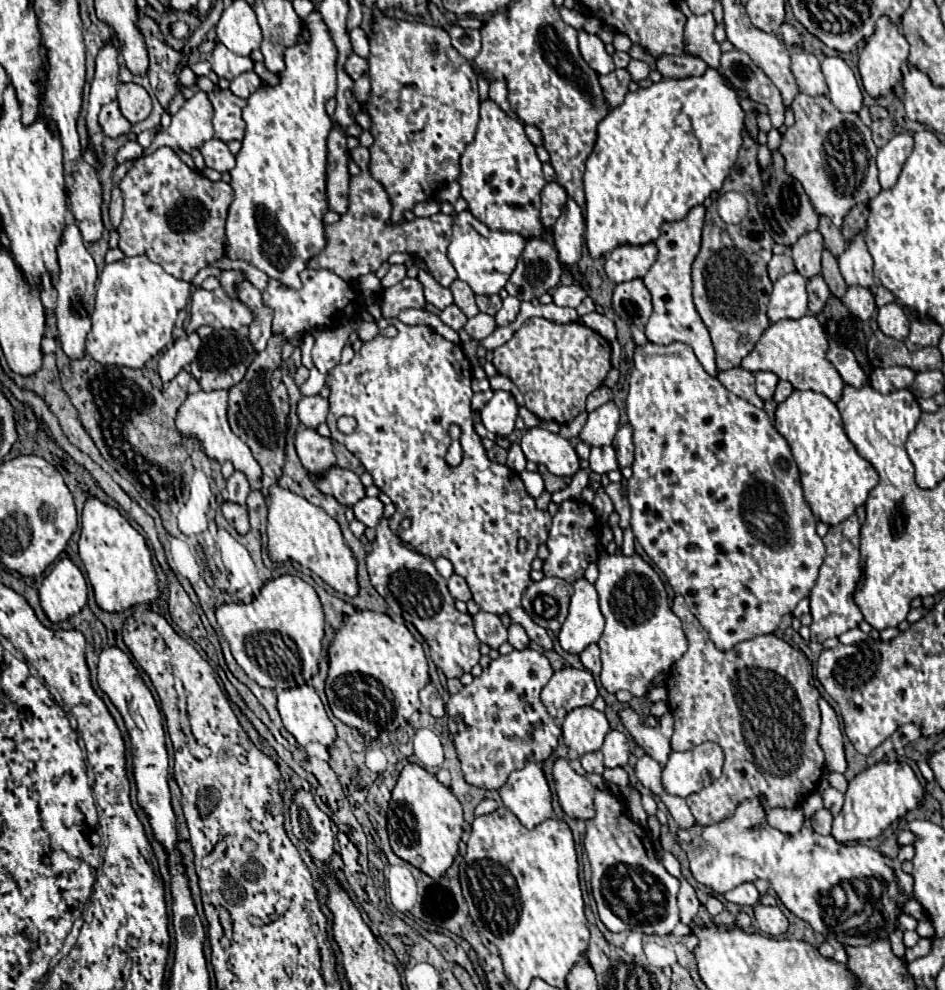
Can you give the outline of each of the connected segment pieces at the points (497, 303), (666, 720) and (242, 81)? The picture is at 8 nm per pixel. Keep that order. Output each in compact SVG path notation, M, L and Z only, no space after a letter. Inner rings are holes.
M477 295L477 307L479 311L487 315L495 315L501 309L501 297L499 295Z
M623 709L619 711L619 719L623 721L631 737L637 741L637 745L645 749L647 755L651 755L661 765L667 763L671 753L671 735L674 732L674 719L671 713L663 715L657 727L647 727L639 723L639 717L635 713L627 713L627 711L623 713Z
M249 71L249 73L241 73L239 77L235 77L229 85L229 89L233 91L233 95L241 97L241 99L247 99L253 91L257 91L257 87L261 85L261 79L255 71Z

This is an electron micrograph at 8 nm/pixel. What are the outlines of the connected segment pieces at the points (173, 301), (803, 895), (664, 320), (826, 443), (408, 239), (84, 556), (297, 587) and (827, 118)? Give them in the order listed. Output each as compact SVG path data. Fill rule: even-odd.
M145 255L123 257L121 261L107 263L99 275L95 313L93 313L93 329L87 335L87 353L105 365L125 365L131 369L141 369L155 353L159 353L165 345L171 343L171 331L175 327L175 319L179 309L183 309L191 295L191 283L177 279Z
M759 799L741 803L733 819L679 831L679 843L687 853L693 877L711 891L723 895L739 883L767 879L791 913L841 945L871 945L873 931L875 941L889 939L901 913L917 921L925 919L925 909L901 891L895 871L881 851L859 843L843 845L831 835L817 835L809 819L799 833L785 835L765 823L765 809Z
M697 205L687 213L685 219L661 225L661 235L655 241L655 245L659 249L657 261L653 263L649 273L643 277L643 283L653 297L653 313L645 325L645 335L649 341L659 343L659 345L669 345L673 341L691 345L699 363L703 365L703 369L711 377L715 377L717 375L715 349L713 349L709 331L705 329L699 313L695 311L693 297L691 297L691 265L701 247L703 219L705 219L705 207Z
M793 391L775 409L775 429L787 439L801 473L801 485L813 515L825 525L837 525L861 507L879 475L847 439L837 405L815 391Z
M355 147L351 151L355 163L361 167L359 175L351 177L349 181L349 207L347 213L341 215L341 219L333 225L325 227L325 239L327 245L321 253L311 257L307 261L307 267L311 269L331 269L333 273L341 275L341 279L357 279L365 275L367 271L377 271L381 263L387 261L387 257L395 251L401 253L413 253L419 255L429 273L443 285L449 287L457 273L453 271L453 265L447 259L447 245L449 245L449 231L453 225L453 217L445 213L437 213L427 219L415 219L405 221L397 227L389 227L385 221L389 219L389 197L385 195L385 189L381 183L377 183L369 175L369 151L365 147Z
M89 497L81 513L79 557L103 611L123 611L135 603L151 603L159 597L151 551L143 535L131 527L119 509L105 505L97 497Z
M279 575L263 583L249 603L225 603L217 607L217 623L223 637L231 645L231 653L239 667L261 687L285 689L295 685L289 665L301 661L301 675L311 681L317 673L323 641L323 607L315 589L295 575Z
M797 95L793 113L795 125L787 129L779 147L779 153L785 157L785 171L803 185L817 215L829 217L841 229L843 217L851 207L867 203L881 191L875 165L877 147L871 139L871 129L857 113L837 111L827 95Z

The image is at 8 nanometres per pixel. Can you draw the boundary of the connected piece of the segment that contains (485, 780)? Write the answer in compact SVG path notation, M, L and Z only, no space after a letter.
M529 647L521 651L513 651L509 655L501 655L499 659L491 661L491 665L473 679L471 685L465 685L459 693L451 695L445 709L449 717L449 731L453 735L453 743L461 761L461 769L465 775L465 781L481 787L481 789L499 789L501 783L505 783L509 771L515 771L521 767L521 763L533 759L537 763L545 761L557 747L557 737L561 735L561 729L555 725L553 717L541 707L541 687L551 679L553 669L543 653L537 653Z

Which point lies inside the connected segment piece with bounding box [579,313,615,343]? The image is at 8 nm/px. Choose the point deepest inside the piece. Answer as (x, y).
(600, 323)

